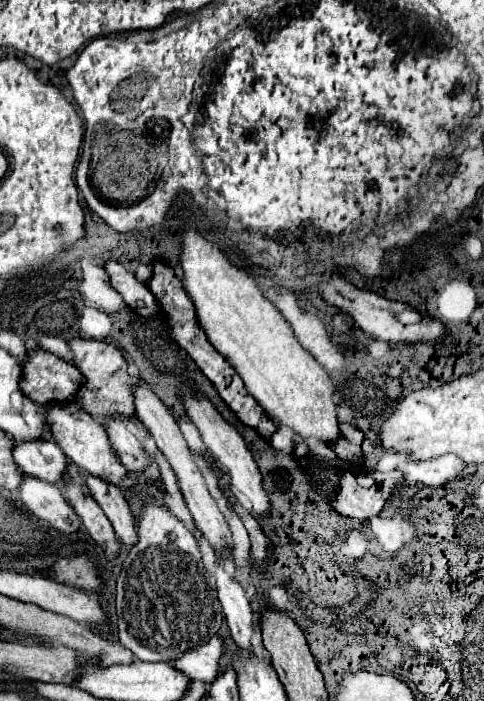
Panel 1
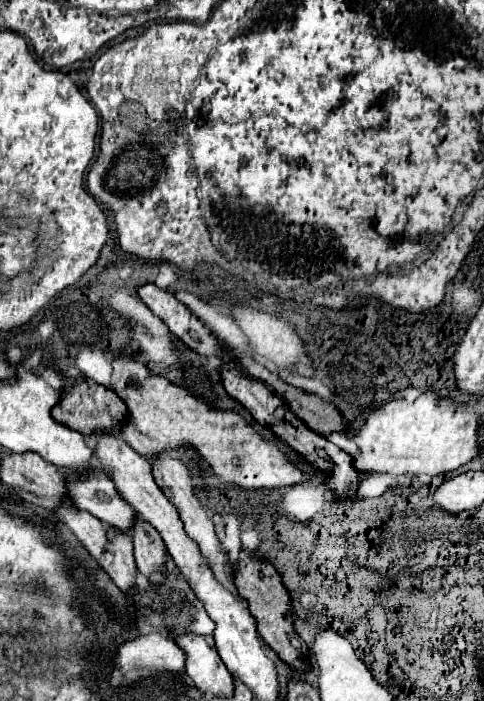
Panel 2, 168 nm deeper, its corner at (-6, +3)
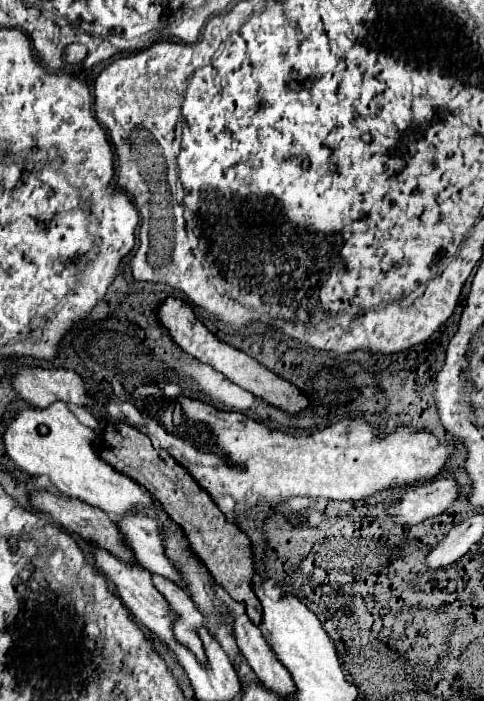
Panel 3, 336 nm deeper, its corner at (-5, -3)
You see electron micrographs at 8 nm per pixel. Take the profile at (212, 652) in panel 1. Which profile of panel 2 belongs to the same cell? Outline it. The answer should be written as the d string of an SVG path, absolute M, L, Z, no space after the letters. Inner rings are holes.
M154 632L126 642L118 648L116 670L110 674L112 684L134 682L142 676L154 676L158 672L180 672L184 666L182 650L172 640Z

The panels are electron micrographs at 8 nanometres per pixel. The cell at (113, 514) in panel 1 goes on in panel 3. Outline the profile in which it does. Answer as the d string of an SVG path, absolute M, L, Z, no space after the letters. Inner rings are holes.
M153 574L153 584L165 596L169 610L175 616L173 636L177 636L177 640L181 640L181 644L185 644L185 648L189 648L197 656L197 660L205 664L205 648L199 638L199 628L203 626L201 612L197 610L189 594L183 588L177 588L177 584L173 584L171 580L165 580L165 576Z

